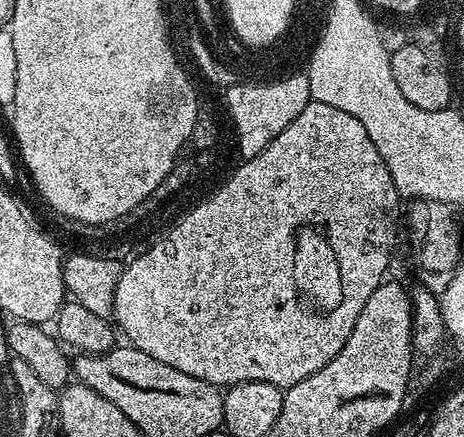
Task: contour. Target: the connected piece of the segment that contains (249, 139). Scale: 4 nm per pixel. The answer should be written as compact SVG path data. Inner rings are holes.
M294 72L292 80L280 80L267 87L253 84L244 87L228 88L228 118L233 122L233 137L236 139L236 150L243 159L255 158L260 152L304 112L304 108L312 101L310 85L305 73Z

